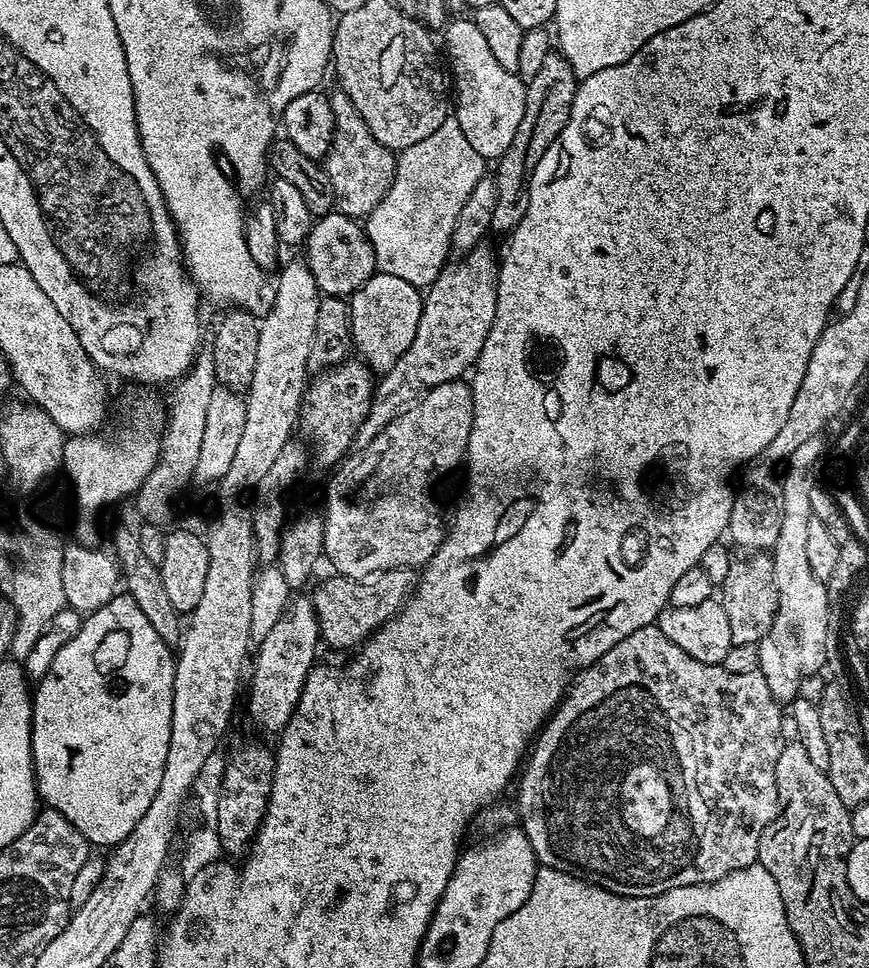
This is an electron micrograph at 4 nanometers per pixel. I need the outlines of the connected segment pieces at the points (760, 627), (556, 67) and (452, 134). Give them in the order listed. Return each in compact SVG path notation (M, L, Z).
M768 552L744 554L733 559L730 574L726 574L722 585L724 593L718 596L730 618L730 638L733 645L754 643L759 645L762 638L774 626L778 614L778 582L774 582L774 562Z
M554 50L546 54L545 61L542 62L538 74L527 81L525 90L525 110L522 115L522 122L515 131L514 140L510 142L509 149L495 161L496 173L494 179L496 182L496 205L492 211L491 231L504 232L510 234L526 218L526 206L530 206L530 178L542 162L542 154L550 150L550 146L562 134L566 122L572 113L574 106L574 94L578 78L566 62L566 58L561 56L559 51Z
M452 114L448 115L446 122L442 122L442 126L438 126L438 130L434 130L434 134L430 134L430 138L422 138L422 142L403 148L397 155L396 176L388 192L362 224L368 241L374 246L377 269L394 274L394 278L406 278L406 282L415 288L428 289L449 263L454 222L458 222L470 192L480 180L485 179L484 166L486 160L470 146L469 139L463 136L462 127Z

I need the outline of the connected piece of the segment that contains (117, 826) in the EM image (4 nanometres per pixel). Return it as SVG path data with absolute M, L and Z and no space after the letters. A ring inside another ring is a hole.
M117 594L112 600L96 612L89 612L83 617L83 624L78 634L62 646L54 655L54 662L49 670L35 685L32 693L32 761L36 771L36 791L39 799L47 807L53 808L66 822L73 824L76 829L88 839L89 845L108 844L115 846L126 839L142 822L142 814L154 802L154 794L158 794L158 786L162 783L162 770L166 770L166 750L170 750L170 722L174 714L174 674L176 673L176 656L173 649L158 633L142 610L138 610L138 602L127 594Z

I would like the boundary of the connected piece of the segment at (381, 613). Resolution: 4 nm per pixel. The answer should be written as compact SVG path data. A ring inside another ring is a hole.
M391 568L385 572L375 573L375 580L376 584L371 584L373 581L368 578L355 580L349 576L332 574L329 580L324 580L317 586L316 593L311 593L310 599L320 627L320 639L325 645L328 643L332 648L353 647L352 649L363 645L377 628L381 628L387 620L391 620L404 607L408 596L415 591L419 583L419 575L413 568Z

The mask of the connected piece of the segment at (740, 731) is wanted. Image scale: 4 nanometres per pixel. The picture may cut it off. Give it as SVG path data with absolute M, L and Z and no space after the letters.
M655 624L634 630L630 638L622 638L618 646L606 650L598 662L575 677L560 707L548 717L548 723L535 737L534 747L518 780L520 793L516 796L516 804L520 807L519 827L526 838L530 838L537 861L545 868L562 870L577 878L586 874L591 883L619 896L657 896L678 886L713 884L734 870L757 863L758 842L780 810L776 767L786 743L786 716L780 713L780 708L781 701L770 694L770 686L766 686L766 678L759 670L731 673L723 664L698 662L698 658L690 658L686 650L674 646L674 642L670 642Z

